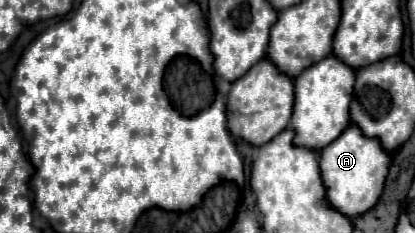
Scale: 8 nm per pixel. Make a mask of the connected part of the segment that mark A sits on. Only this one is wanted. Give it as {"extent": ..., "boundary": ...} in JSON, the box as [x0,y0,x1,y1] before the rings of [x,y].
{"extent":[321,125,391,217],"boundary":[[[349,125],[341,137],[321,149],[321,175],[327,189],[329,203],[347,217],[357,217],[369,211],[383,193],[385,177],[389,173],[391,155],[375,137],[365,137],[357,125]]]}

